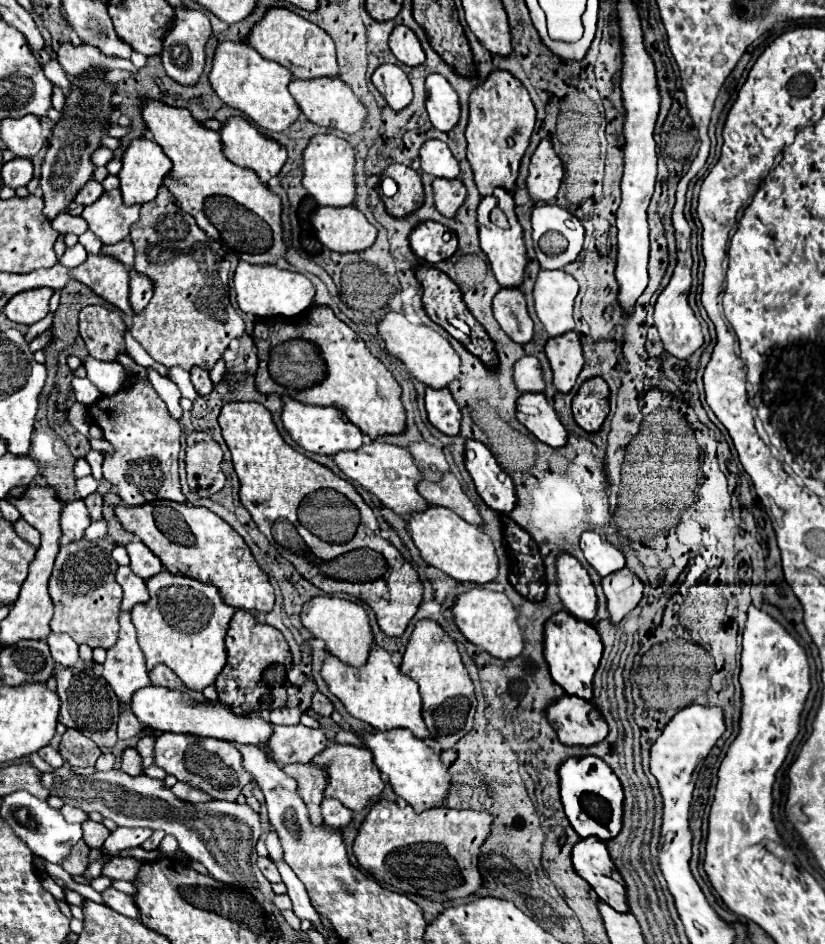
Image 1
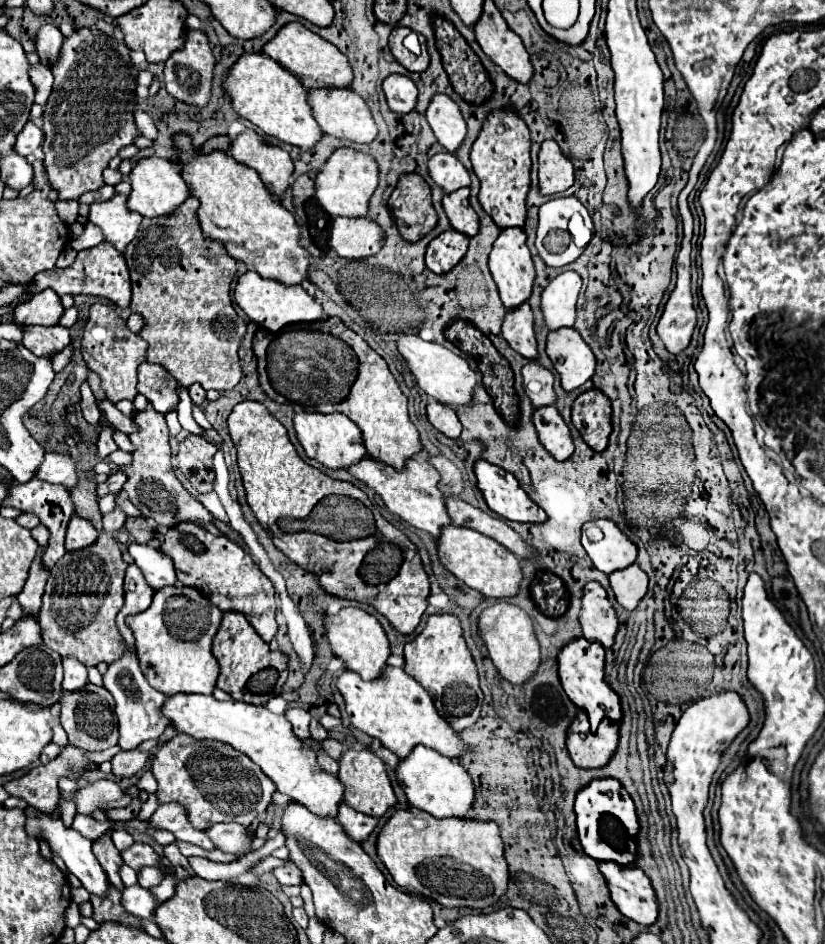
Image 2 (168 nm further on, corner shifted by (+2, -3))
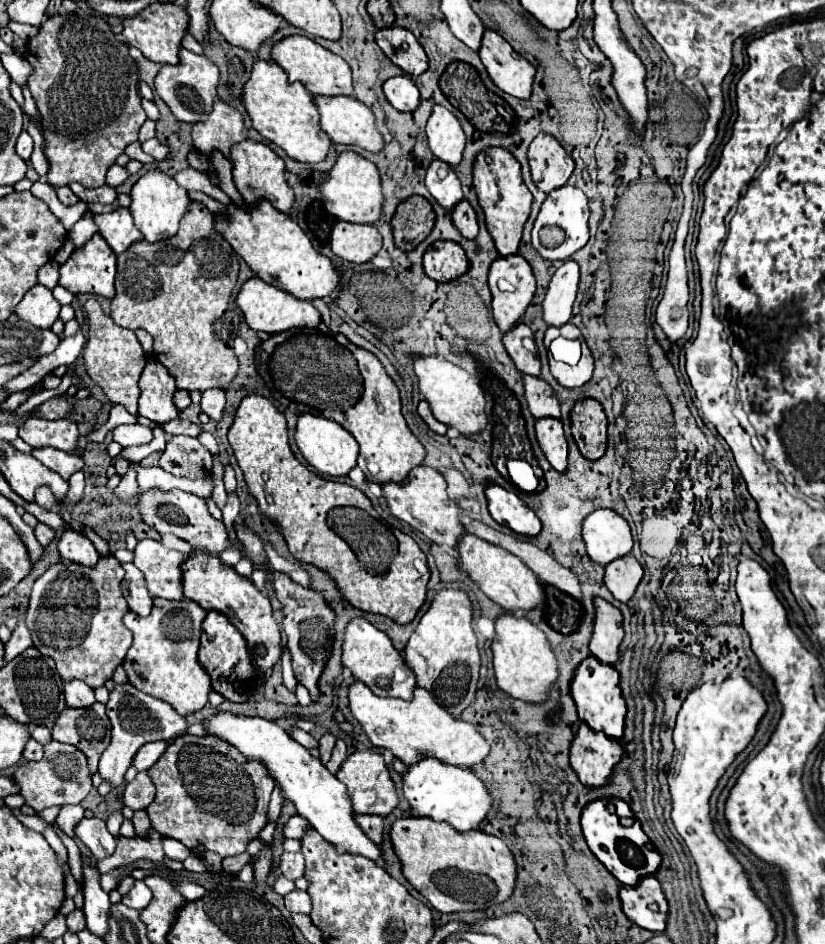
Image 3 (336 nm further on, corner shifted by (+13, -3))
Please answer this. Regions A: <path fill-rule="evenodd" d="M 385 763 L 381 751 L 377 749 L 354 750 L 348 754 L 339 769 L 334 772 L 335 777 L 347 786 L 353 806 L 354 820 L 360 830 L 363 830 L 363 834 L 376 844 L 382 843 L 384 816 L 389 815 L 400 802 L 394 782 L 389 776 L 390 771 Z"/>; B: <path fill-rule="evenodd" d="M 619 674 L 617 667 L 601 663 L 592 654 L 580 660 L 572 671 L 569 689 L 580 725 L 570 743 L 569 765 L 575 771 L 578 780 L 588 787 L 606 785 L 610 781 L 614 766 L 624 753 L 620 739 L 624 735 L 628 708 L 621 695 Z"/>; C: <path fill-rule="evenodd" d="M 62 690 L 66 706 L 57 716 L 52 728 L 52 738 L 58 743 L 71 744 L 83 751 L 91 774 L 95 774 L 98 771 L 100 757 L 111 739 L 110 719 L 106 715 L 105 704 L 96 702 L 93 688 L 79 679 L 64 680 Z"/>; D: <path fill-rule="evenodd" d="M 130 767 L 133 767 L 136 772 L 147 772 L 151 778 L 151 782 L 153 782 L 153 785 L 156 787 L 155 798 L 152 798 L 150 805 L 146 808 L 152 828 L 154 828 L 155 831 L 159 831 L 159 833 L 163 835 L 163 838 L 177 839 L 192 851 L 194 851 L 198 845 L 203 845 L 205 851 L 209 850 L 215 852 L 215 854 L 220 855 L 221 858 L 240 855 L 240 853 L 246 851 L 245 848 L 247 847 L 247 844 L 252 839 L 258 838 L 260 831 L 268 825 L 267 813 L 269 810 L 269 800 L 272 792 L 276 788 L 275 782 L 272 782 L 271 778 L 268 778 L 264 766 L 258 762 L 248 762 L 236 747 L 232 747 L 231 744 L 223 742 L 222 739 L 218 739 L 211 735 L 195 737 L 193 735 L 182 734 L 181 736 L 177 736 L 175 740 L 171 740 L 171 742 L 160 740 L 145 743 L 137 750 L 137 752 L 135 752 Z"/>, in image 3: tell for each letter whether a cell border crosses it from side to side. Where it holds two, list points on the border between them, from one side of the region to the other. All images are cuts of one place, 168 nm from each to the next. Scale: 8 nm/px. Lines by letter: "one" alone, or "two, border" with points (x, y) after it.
A: two, border (354, 814), (367, 813), (383, 816)
B: two, border (580, 722), (583, 721), (593, 731), (604, 733), (619, 740)
C: two, border (96, 702), (92, 702), (88, 706), (66, 706)
D: two, border (168, 742), (160, 756), (147, 771)

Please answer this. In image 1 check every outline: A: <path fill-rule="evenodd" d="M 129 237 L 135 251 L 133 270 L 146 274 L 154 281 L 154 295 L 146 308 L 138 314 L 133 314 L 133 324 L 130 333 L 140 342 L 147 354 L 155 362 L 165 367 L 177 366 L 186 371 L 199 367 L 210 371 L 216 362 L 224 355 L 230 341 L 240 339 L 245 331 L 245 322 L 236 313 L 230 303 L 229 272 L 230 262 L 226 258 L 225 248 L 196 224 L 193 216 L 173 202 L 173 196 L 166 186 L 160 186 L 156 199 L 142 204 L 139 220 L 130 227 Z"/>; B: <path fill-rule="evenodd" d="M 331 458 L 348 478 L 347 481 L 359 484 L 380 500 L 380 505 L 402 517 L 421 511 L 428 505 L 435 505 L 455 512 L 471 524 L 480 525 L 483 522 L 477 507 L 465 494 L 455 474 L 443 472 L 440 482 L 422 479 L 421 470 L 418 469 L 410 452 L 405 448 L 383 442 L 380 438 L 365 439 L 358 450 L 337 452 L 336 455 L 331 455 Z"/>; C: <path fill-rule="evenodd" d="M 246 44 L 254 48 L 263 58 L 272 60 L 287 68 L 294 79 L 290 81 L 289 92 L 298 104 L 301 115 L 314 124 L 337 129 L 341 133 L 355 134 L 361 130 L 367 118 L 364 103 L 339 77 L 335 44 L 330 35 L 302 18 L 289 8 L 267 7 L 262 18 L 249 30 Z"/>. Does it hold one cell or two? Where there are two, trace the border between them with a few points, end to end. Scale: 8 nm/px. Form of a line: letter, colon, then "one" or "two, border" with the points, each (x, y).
A: one
B: two, border (421, 478), (416, 483), (416, 491), (429, 504)
C: two, border (336, 76), (321, 75), (319, 77), (294, 79)

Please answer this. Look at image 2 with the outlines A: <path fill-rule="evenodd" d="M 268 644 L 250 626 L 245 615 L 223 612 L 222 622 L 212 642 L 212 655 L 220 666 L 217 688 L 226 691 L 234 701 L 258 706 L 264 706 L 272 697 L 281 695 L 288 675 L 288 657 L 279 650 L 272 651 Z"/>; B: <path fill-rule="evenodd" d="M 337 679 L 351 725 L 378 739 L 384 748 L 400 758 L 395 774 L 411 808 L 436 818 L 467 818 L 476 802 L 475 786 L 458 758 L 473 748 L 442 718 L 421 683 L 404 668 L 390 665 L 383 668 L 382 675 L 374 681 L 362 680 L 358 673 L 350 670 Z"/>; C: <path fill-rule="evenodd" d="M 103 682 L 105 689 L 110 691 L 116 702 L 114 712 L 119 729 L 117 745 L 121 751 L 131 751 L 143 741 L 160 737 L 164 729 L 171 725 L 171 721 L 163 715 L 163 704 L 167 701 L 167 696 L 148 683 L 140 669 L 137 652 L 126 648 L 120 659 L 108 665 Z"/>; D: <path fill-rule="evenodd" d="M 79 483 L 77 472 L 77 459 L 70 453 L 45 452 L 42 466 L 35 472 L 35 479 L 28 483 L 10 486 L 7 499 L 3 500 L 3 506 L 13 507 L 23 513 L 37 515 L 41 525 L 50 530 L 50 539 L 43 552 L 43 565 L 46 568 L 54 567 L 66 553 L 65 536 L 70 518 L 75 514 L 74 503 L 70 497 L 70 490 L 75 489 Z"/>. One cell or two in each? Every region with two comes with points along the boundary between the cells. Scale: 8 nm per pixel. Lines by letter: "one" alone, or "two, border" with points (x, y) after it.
A: one
B: two, border (457, 759), (446, 756), (434, 748), (418, 744), (400, 760)
C: one
D: two, border (35, 478), (38, 477), (47, 482), (62, 484), (69, 490)

